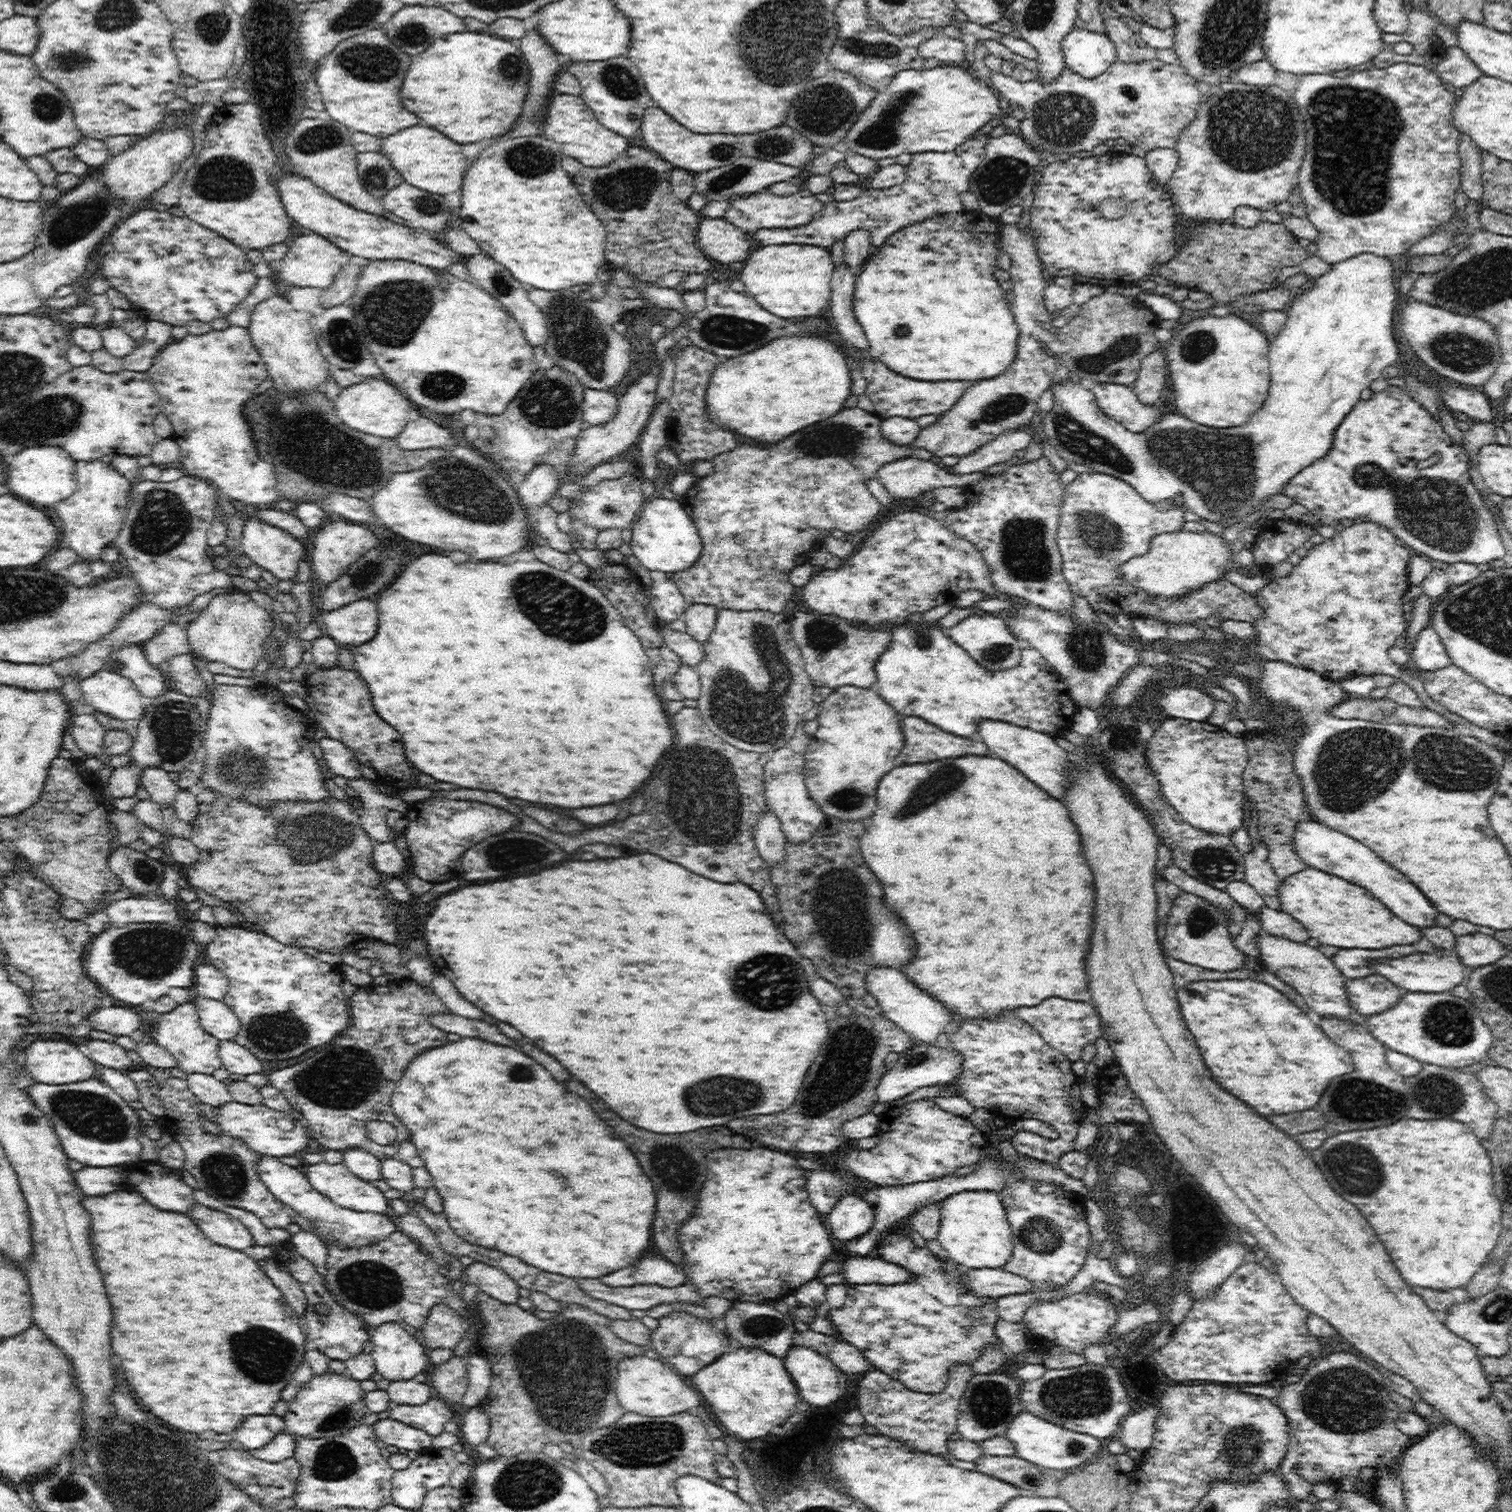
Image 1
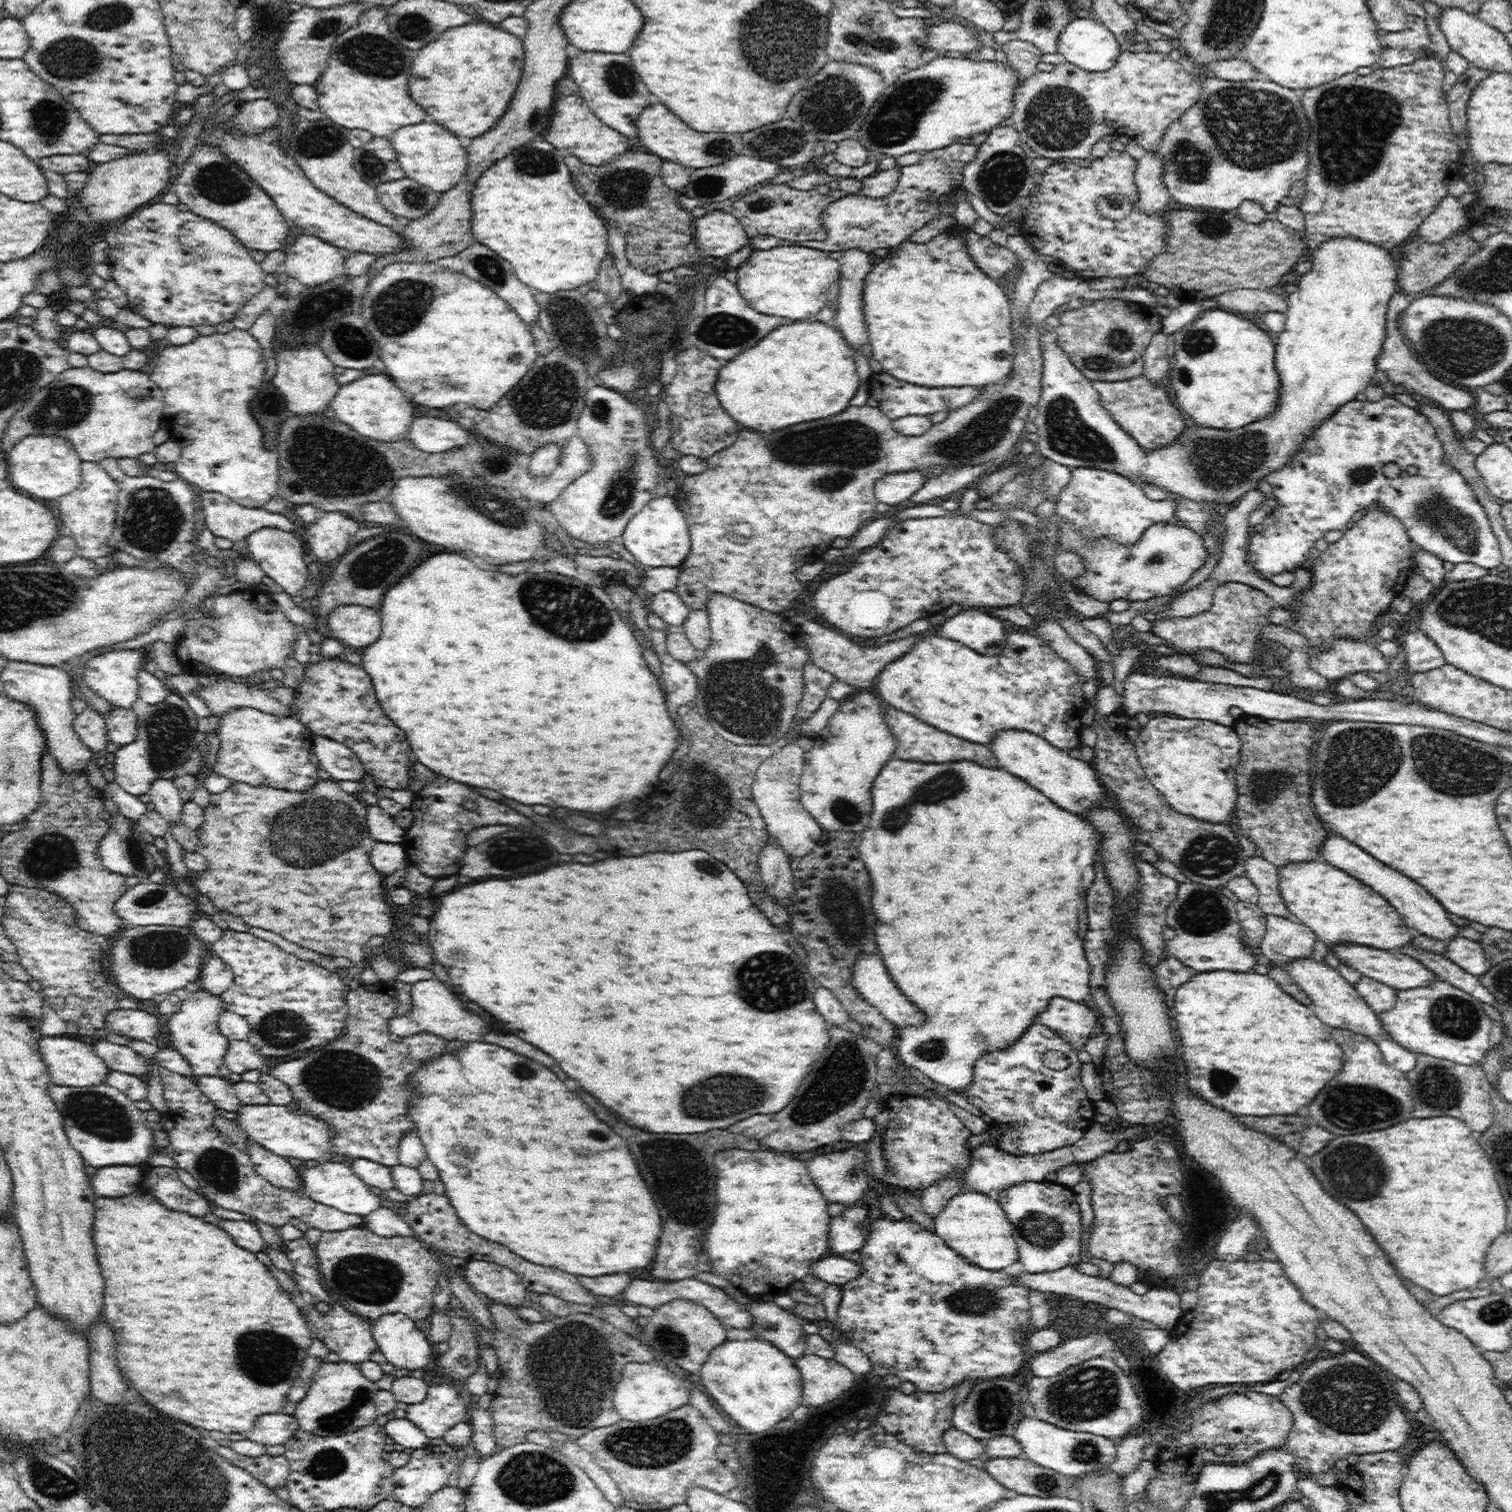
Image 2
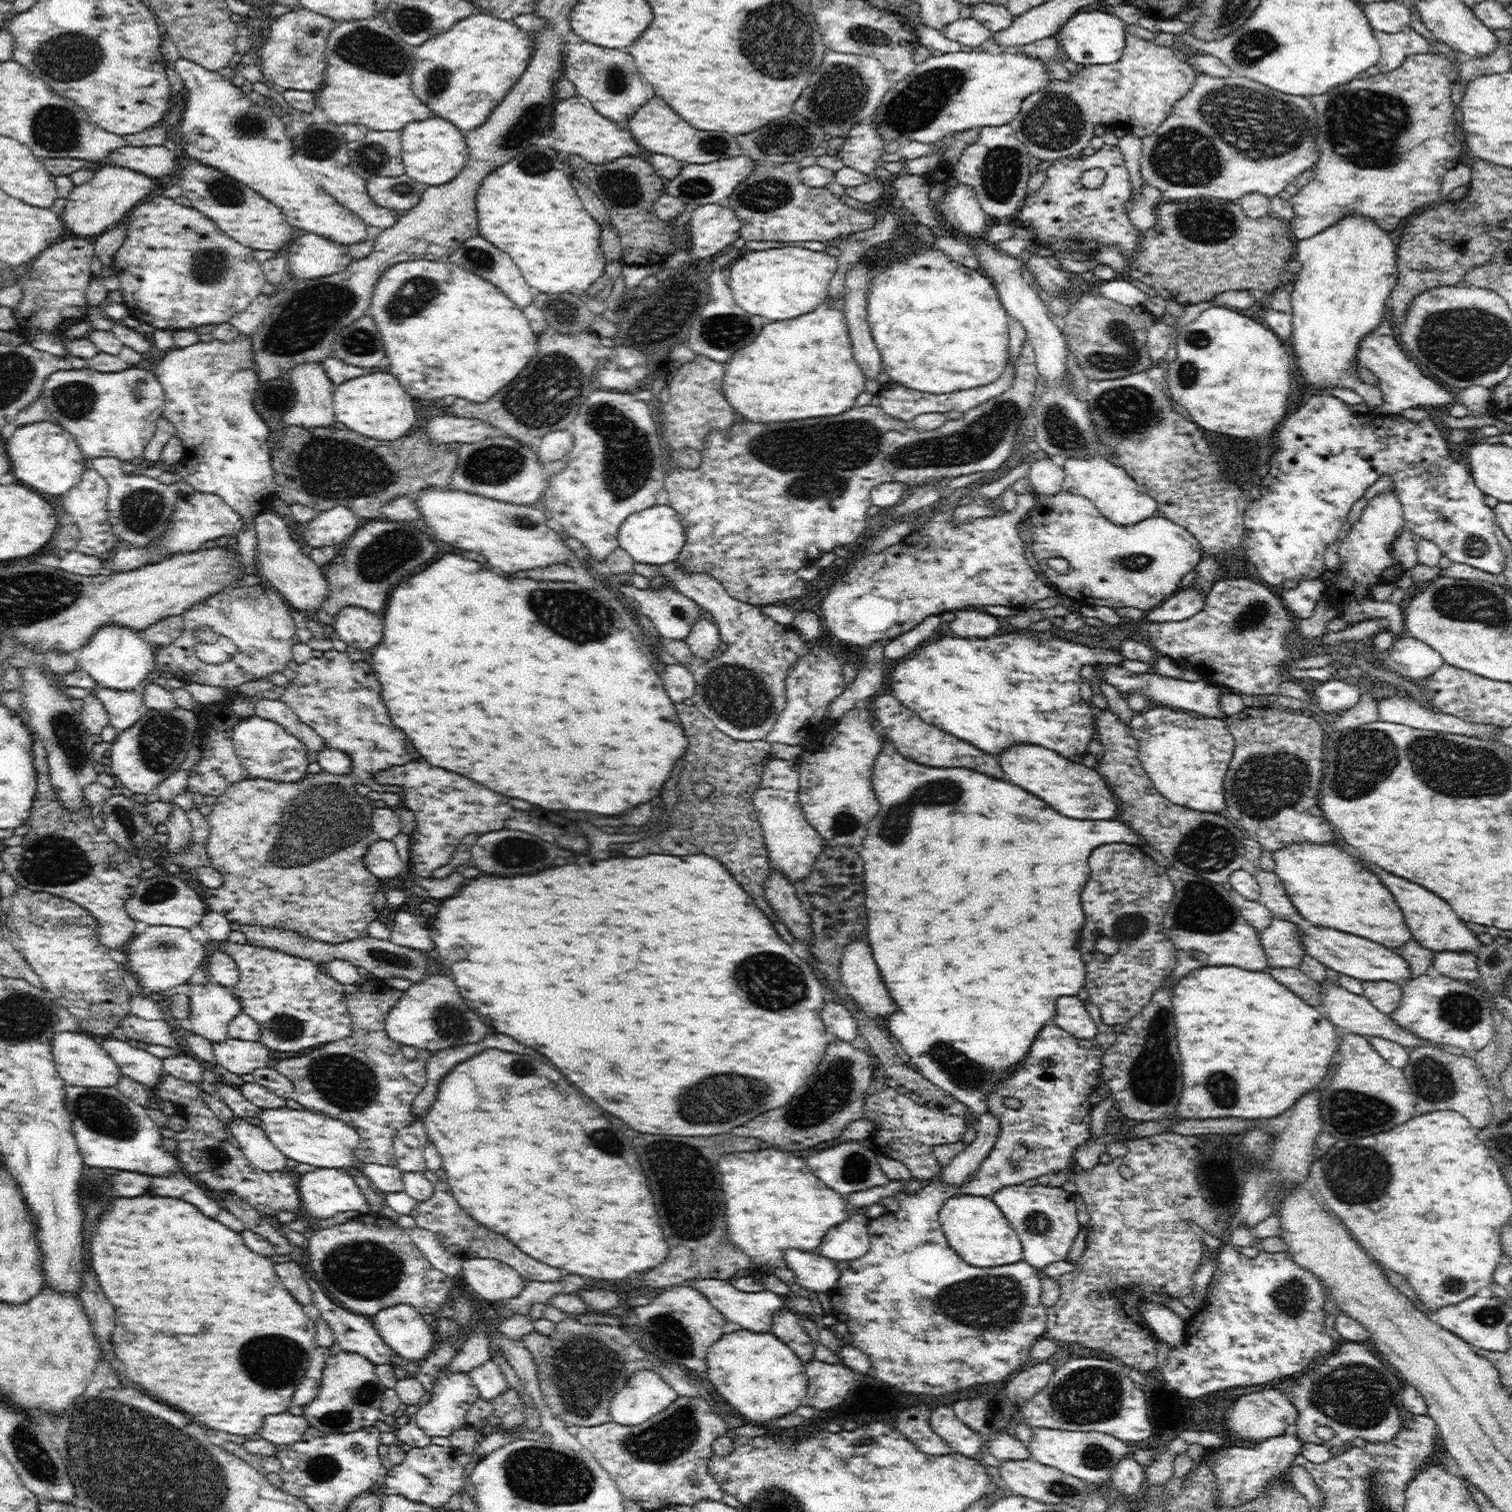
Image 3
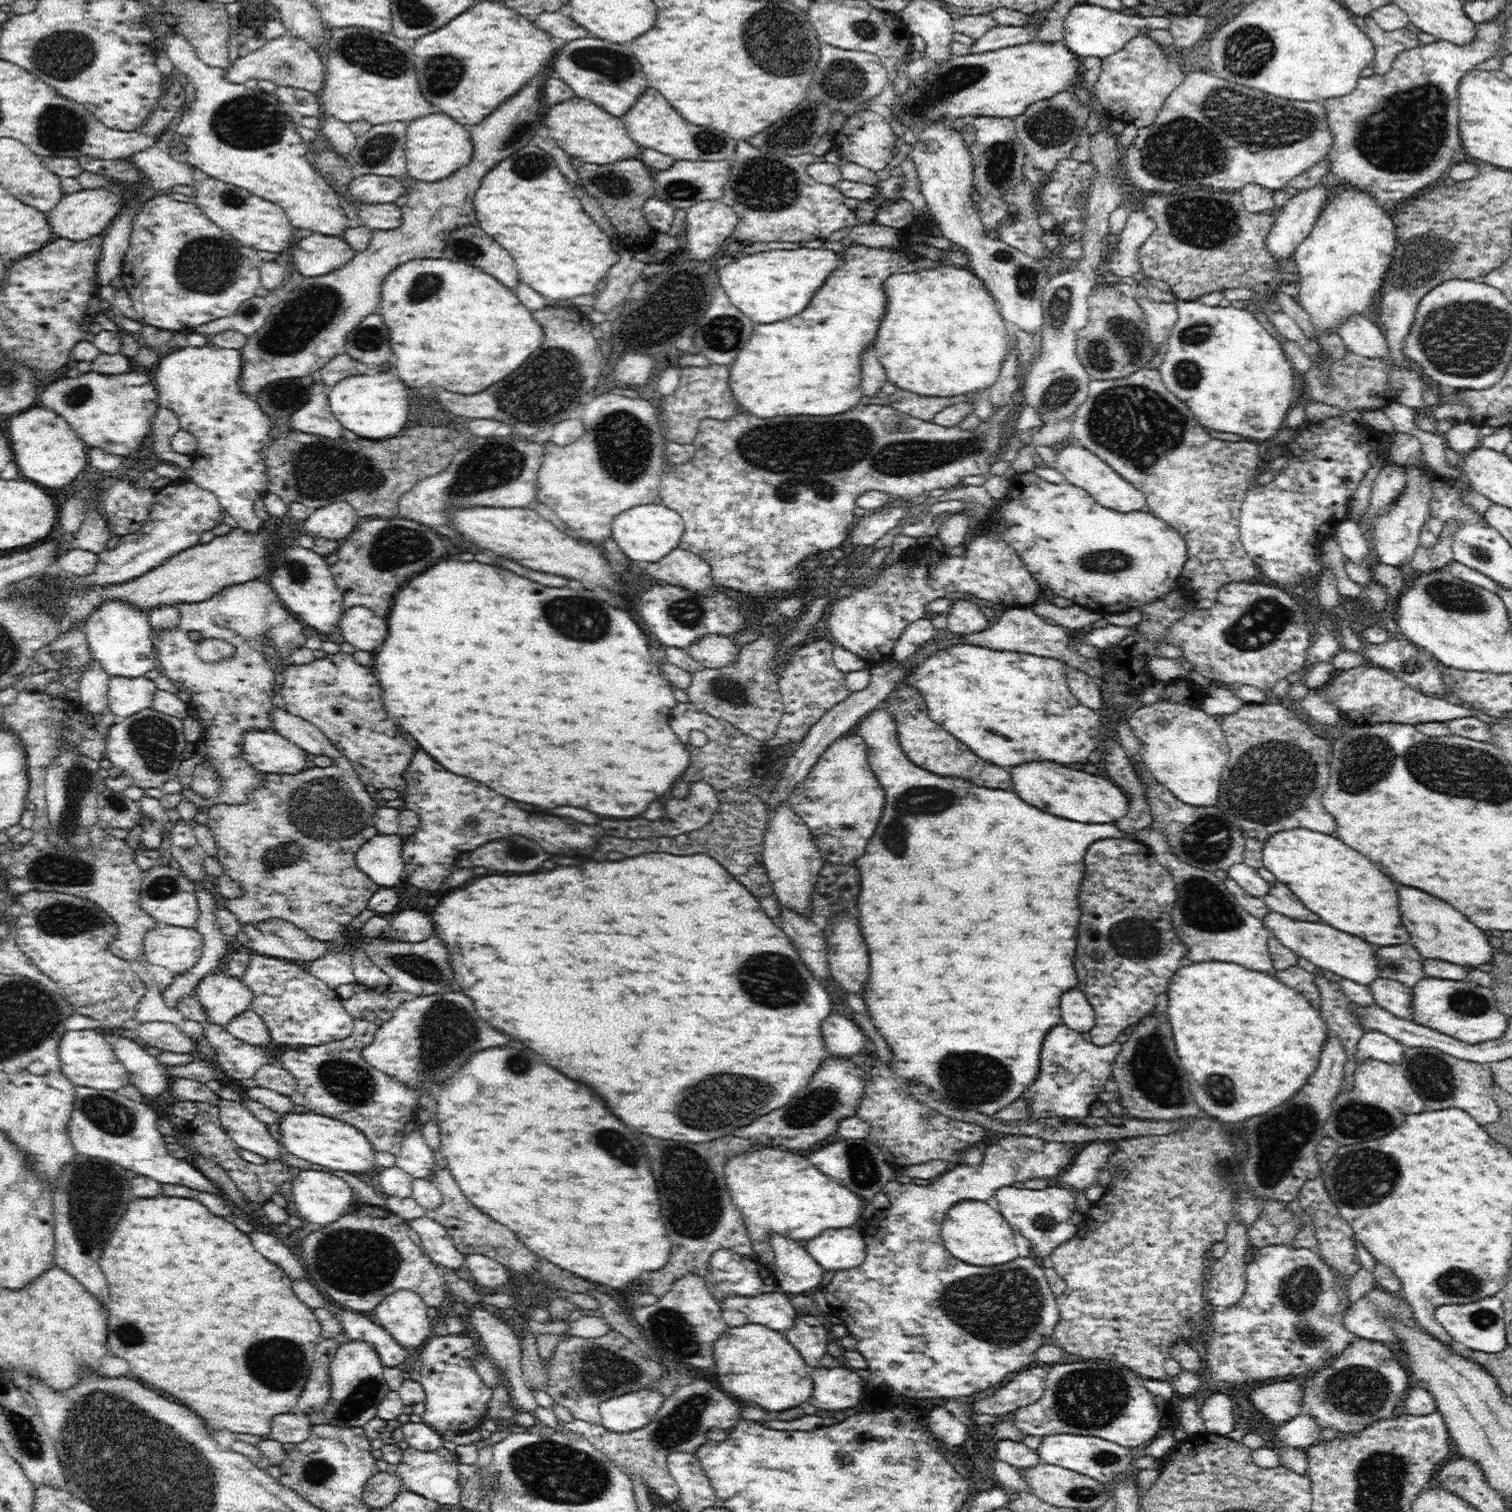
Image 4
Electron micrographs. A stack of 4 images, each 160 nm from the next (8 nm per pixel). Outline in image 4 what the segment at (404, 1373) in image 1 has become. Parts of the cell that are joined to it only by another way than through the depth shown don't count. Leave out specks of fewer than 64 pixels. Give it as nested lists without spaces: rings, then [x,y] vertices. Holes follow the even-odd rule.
[[[413,1290],[392,1292],[372,1312],[376,1322],[407,1349],[424,1346],[436,1322],[428,1316],[428,1306]]]

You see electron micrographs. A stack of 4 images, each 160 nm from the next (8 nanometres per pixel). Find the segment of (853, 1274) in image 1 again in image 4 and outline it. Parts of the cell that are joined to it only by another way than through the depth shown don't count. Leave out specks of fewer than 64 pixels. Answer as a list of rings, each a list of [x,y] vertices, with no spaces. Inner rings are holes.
[[[776,1234],[772,1248],[776,1252],[773,1274],[784,1293],[813,1293],[822,1284],[825,1270],[798,1242]]]

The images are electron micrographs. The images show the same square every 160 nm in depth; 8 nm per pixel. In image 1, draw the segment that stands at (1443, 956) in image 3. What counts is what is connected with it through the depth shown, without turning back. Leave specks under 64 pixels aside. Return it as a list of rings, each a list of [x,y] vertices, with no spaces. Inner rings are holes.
[[[1480,932],[1456,937],[1454,952],[1468,970],[1496,962],[1507,953],[1500,941]]]

